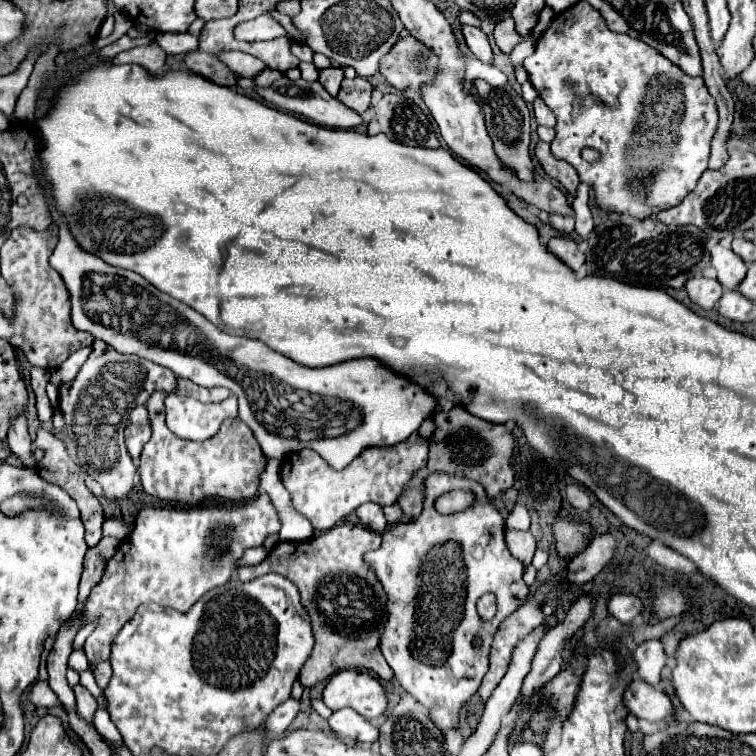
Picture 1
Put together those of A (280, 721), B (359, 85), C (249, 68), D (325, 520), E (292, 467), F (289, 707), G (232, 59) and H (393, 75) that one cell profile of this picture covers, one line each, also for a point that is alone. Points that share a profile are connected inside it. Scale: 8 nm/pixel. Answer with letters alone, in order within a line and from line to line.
A F
B
C G
D E
H

